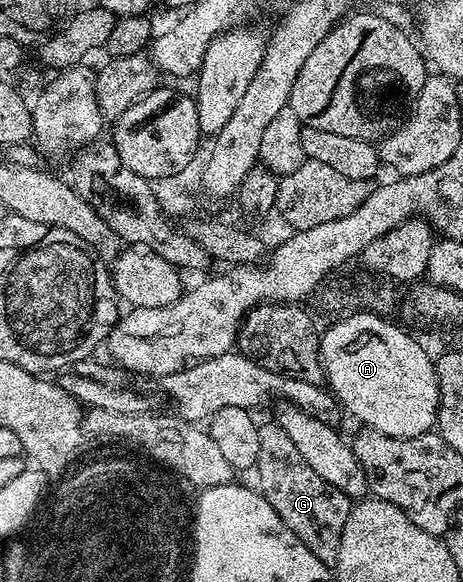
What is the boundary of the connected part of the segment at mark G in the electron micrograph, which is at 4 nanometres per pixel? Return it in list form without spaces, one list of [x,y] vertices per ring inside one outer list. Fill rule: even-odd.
[[[275,422],[260,424],[258,430],[258,458],[254,469],[255,487],[261,496],[270,502],[274,514],[286,522],[286,526],[318,558],[322,563],[332,566],[338,558],[338,546],[342,542],[342,530],[346,526],[346,518],[350,514],[353,501],[342,490],[330,486],[326,478],[322,478],[302,458],[298,446],[286,435],[286,430]]]

